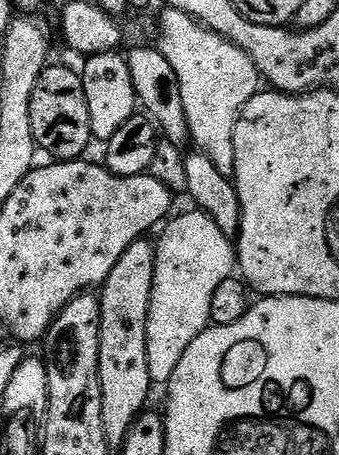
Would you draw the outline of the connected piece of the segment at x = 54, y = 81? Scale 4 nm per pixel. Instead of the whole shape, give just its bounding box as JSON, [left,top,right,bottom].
[32,66,92,161]

